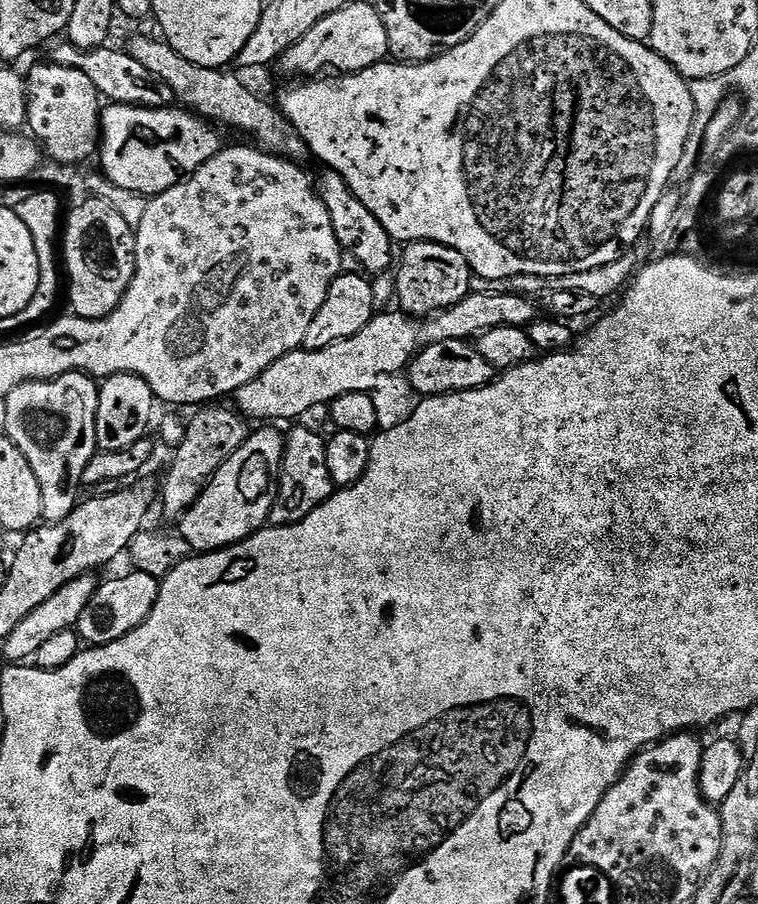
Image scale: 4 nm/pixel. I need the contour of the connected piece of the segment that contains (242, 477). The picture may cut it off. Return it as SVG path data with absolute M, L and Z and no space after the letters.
M260 426L260 428L249 435L246 442L212 475L206 490L194 502L190 511L181 516L178 521L178 535L188 543L193 553L203 554L205 552L217 552L220 548L229 548L231 544L241 544L247 536L253 536L255 532L268 524L270 506L274 506L276 497L276 482L280 475L282 458L284 457L283 431L279 432L276 426Z

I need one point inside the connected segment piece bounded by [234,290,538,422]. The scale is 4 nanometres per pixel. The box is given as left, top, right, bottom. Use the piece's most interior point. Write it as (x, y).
(301, 380)

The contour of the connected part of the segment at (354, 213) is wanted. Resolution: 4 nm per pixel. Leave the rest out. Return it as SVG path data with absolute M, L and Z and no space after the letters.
M324 170L324 173L320 176L320 180L318 176L318 179L315 181L314 187L320 193L322 202L330 214L330 226L334 226L334 238L338 238L341 249L347 255L356 258L358 266L365 273L379 274L389 271L394 264L394 256L392 260L393 238L386 230L386 226L382 226L382 222L378 222L378 218L374 218L374 214L370 214L370 210L366 210L366 206L362 206L362 202L352 193L348 183L338 173L331 170Z

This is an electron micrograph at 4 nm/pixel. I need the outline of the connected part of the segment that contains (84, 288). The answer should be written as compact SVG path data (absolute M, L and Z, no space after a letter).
M84 198L84 201L69 216L67 213L66 227L62 232L62 264L66 269L66 292L68 288L68 300L72 303L71 311L87 320L109 316L118 306L118 302L122 302L134 278L136 233L130 226L126 226L126 218L122 218L122 214L114 210L114 206L95 198Z

